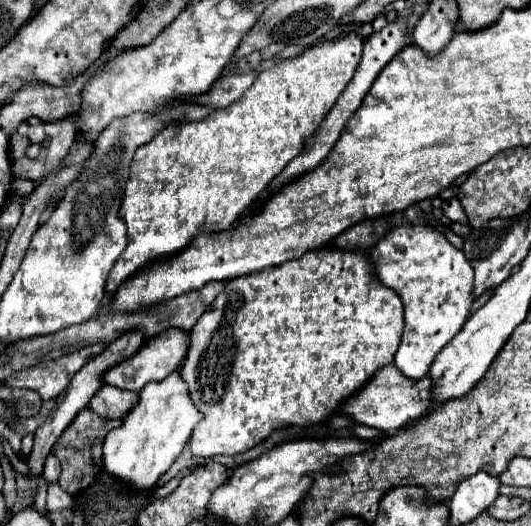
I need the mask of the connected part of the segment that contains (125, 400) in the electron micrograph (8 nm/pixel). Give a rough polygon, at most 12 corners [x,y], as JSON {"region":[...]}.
{"region":[[103,385],[89,409],[121,419],[139,403],[139,393]]}

